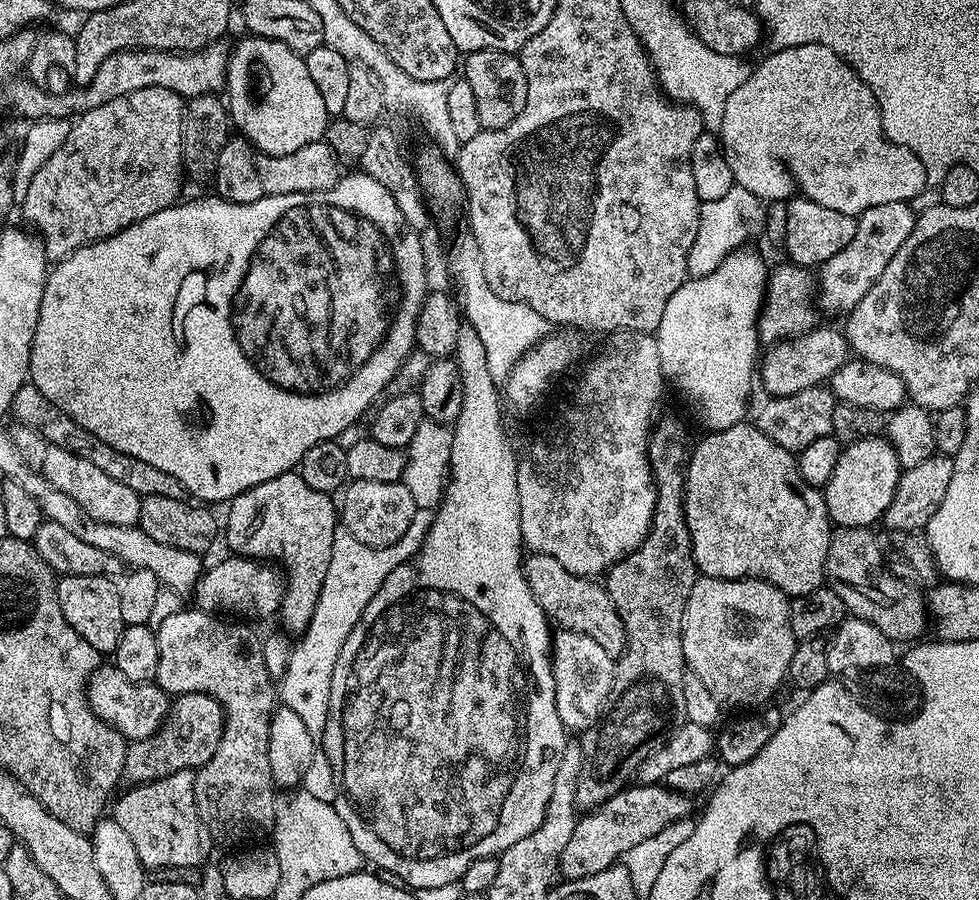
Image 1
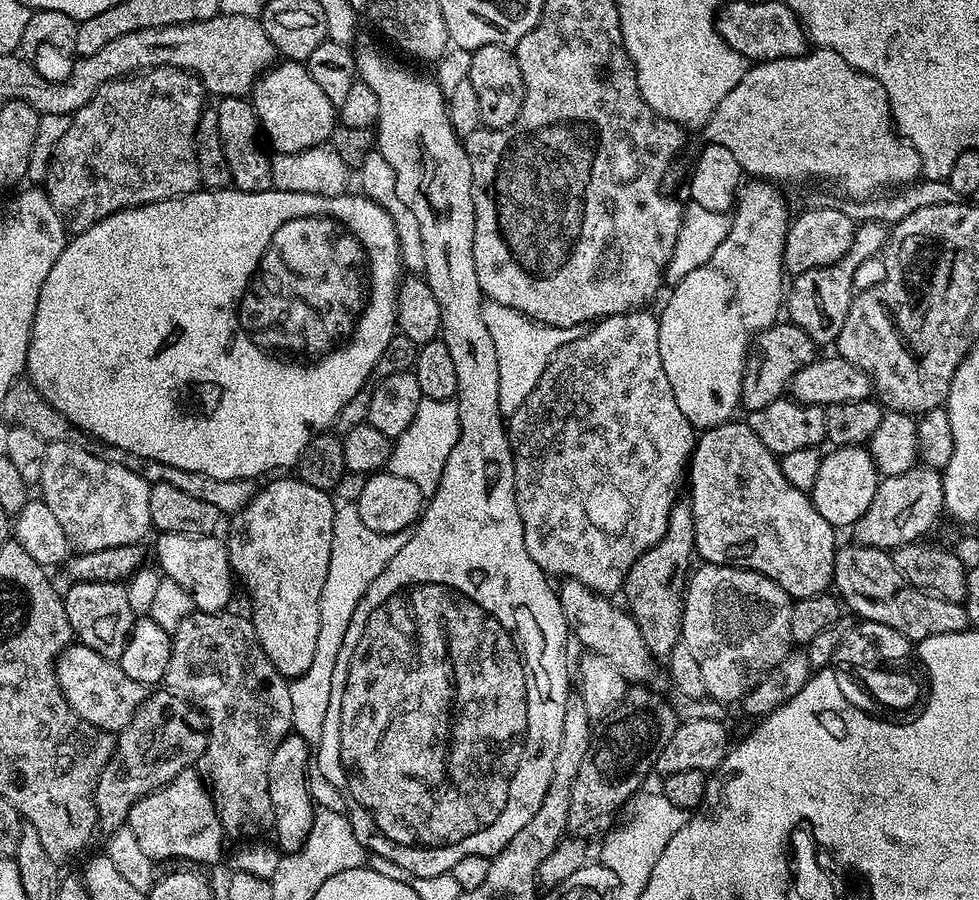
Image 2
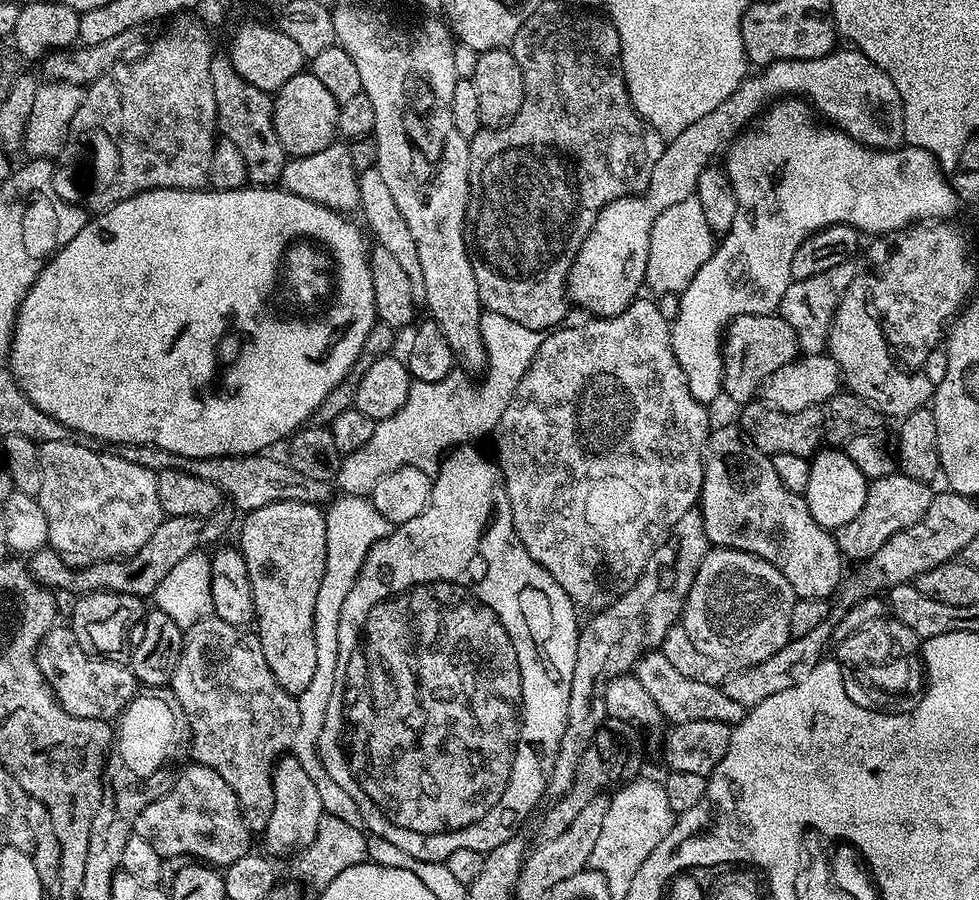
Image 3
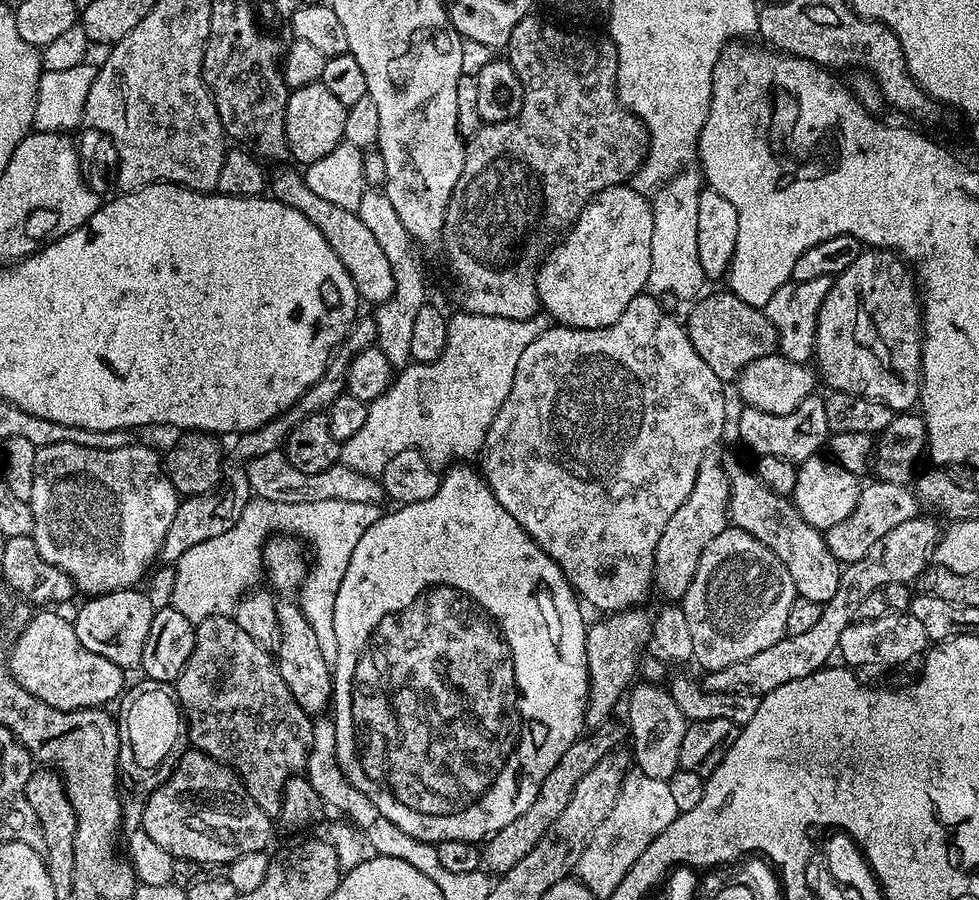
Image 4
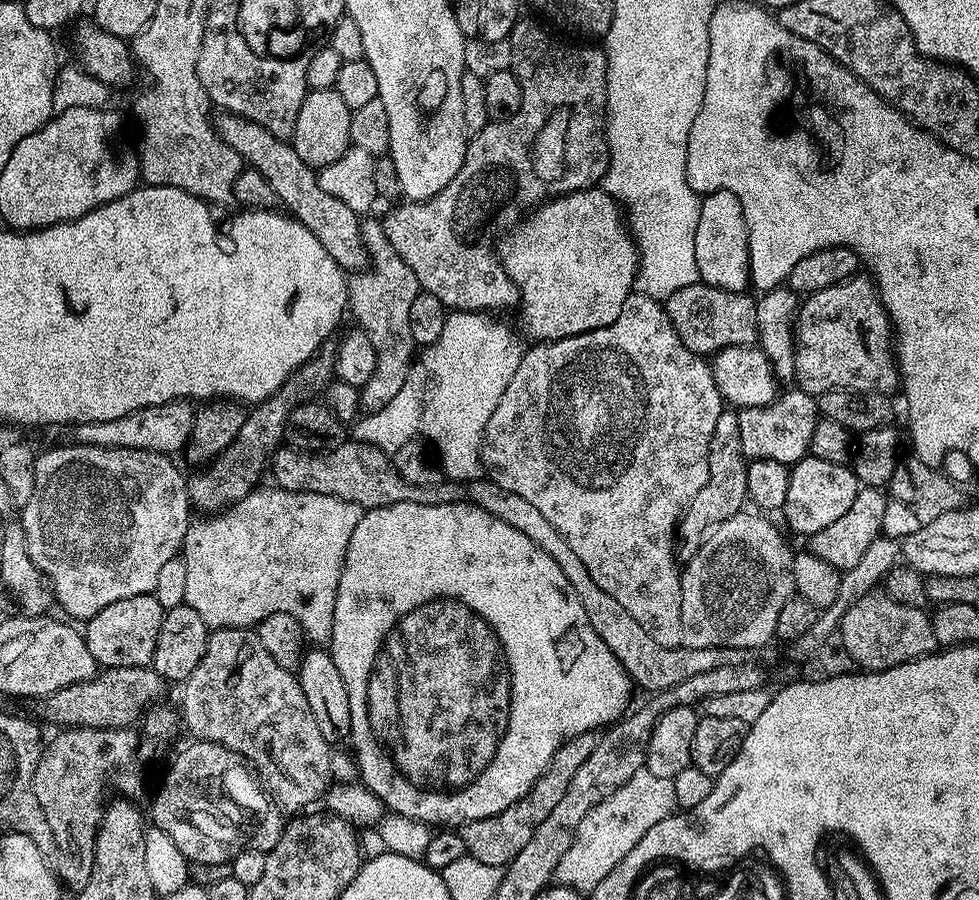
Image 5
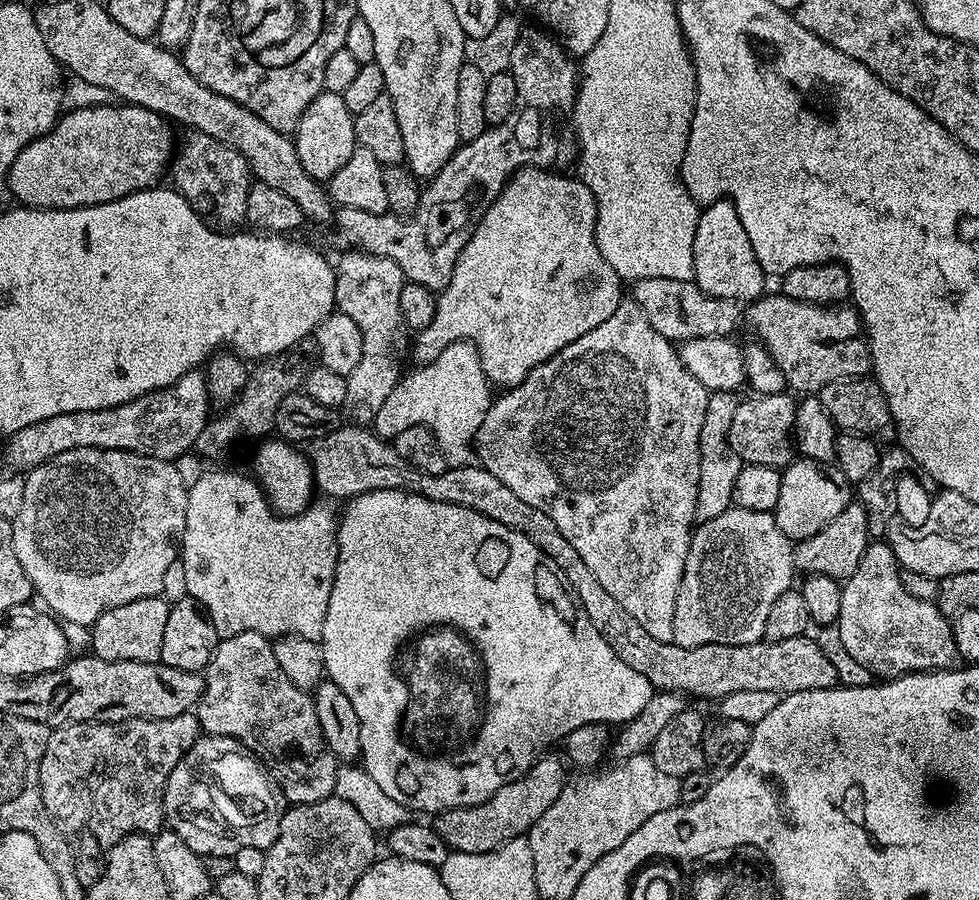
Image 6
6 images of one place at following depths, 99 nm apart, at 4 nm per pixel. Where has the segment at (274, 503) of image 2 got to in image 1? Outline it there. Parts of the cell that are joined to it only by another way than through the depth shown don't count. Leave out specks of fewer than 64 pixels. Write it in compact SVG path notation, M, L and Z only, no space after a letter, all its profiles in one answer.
M299 471L278 474L270 482L262 482L242 494L238 494L228 505L228 525L223 525L222 536L228 539L235 555L252 560L275 562L282 569L286 581L284 597L278 611L278 619L285 633L303 634L310 626L314 606L318 606L318 594L322 594L322 582L326 582L326 569L330 566L330 554L334 546L334 534L338 530L338 504L327 492L313 490L302 482Z

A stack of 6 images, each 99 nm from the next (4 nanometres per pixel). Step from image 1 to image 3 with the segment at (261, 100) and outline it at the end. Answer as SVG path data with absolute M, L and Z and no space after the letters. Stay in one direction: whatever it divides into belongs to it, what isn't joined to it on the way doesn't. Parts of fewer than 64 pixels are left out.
M303 70L297 76L290 78L286 86L274 93L272 102L272 117L274 130L278 134L278 142L282 142L285 153L289 157L318 154L318 150L326 150L337 139L336 123L338 110L334 94L314 78L311 70Z

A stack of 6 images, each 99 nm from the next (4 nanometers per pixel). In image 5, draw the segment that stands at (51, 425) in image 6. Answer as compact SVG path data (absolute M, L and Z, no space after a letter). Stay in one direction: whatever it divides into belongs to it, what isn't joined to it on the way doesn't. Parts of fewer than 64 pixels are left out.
M171 400L162 406L146 406L142 410L134 410L134 414L122 414L122 418L110 418L110 422L77 424L71 429L71 439L77 444L103 448L138 448L147 452L176 454L187 445L195 417L189 401Z

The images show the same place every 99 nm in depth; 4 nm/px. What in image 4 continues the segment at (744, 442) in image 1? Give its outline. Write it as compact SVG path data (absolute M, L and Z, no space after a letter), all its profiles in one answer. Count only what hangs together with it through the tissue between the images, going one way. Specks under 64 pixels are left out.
M723 457L724 473L728 479L728 514L731 527L742 528L754 538L758 538L767 548L774 550L778 558L790 570L790 578L796 587L797 596L810 598L810 602L824 605L834 598L838 591L838 578L842 571L840 561L830 554L830 546L826 546L824 533L819 528L810 526L802 514L798 514L795 504L786 496L774 494L762 478L756 476L751 467L748 468L734 457Z

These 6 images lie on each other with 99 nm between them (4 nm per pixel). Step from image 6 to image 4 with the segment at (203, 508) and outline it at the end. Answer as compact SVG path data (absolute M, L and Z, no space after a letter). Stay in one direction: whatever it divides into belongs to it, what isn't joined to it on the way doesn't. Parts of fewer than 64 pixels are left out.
M253 498L246 510L242 510L240 521L226 530L226 534L218 534L218 538L210 538L210 542L198 542L198 546L190 546L190 550L176 561L171 607L176 608L178 614L186 614L186 618L193 622L235 613L238 601L262 580L264 545L273 533L295 536L307 542L310 548L312 543L311 551L314 553L308 577L300 586L298 603L302 614L306 614L306 622L310 622L314 635L318 637L322 658L333 665L338 654L338 638L334 634L334 598L338 598L338 586L342 586L342 578L346 578L346 566L350 566L358 538L378 522L381 514L380 504L366 502L270 502Z

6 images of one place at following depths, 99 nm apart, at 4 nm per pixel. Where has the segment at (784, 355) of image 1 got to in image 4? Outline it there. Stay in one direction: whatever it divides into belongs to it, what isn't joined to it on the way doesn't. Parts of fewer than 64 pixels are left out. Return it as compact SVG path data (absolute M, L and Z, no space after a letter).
M731 290L723 291L713 296L701 295L691 305L693 308L688 312L686 331L702 362L706 362L706 366L710 366L720 380L732 382L746 366L750 366L750 362L777 351L776 331L766 318L764 309L742 302L742 298L735 296Z

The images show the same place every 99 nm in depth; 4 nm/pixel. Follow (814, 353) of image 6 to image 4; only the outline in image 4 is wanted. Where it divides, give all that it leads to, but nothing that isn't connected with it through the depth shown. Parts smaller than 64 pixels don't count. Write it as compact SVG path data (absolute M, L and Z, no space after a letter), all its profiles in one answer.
M864 250L854 266L833 279L822 310L818 310L814 368L831 391L880 400L899 414L915 409L920 399L920 346L923 342L922 300L913 269L895 252Z

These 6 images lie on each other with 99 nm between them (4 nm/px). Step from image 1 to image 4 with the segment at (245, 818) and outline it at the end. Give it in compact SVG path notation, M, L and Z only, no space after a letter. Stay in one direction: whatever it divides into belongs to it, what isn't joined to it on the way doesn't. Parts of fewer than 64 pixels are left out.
M231 615L211 616L196 624L194 654L190 654L190 662L182 670L180 679L176 681L174 692L178 697L178 703L184 713L184 718L188 722L189 745L195 751L204 752L208 756L213 756L215 760L220 760L227 764L240 777L250 794L250 798L254 798L254 802L258 802L258 806L262 806L264 813L273 818L279 817L282 810L284 784L292 776L303 773L308 763L308 751L312 748L312 726L314 720L308 713L300 709L298 702L294 702L294 694L290 694L286 682L282 682L282 674L276 668L273 653L269 649L263 648L258 642L254 642L254 638L250 638L250 634L246 634L246 630L242 630L242 626L238 626Z

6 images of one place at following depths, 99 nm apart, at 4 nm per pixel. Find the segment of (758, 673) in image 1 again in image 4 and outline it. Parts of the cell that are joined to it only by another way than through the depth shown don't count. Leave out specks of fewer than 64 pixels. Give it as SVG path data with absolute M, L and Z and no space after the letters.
M727 527L702 554L694 582L686 590L682 607L686 614L686 623L690 625L690 639L694 642L692 660L704 667L705 673L722 670L722 666L731 666L734 662L743 662L753 654L762 654L762 650L774 646L774 642L783 640L786 635L786 617L790 602L796 600L796 587L790 578L790 570L758 538L754 538L742 528Z

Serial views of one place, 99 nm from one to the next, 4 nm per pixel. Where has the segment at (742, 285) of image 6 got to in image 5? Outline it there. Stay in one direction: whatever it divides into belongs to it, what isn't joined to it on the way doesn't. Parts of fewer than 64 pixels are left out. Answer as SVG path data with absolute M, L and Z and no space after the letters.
M730 190L707 193L701 199L698 214L698 230L694 234L694 262L698 262L698 274L703 283L727 292L743 292L750 284L750 254L748 253L748 231L742 206Z

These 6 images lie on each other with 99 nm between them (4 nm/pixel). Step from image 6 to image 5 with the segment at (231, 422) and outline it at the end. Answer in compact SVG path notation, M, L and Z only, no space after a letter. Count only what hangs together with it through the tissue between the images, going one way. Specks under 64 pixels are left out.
M335 339L326 341L275 394L255 405L245 415L242 430L238 430L234 442L230 442L223 454L201 471L204 473L196 481L193 479L189 483L188 494L195 507L197 504L200 508L212 508L208 510L227 510L258 487L261 483L260 471L263 468L265 471L272 455L281 447L284 427L296 405L313 403L333 383L337 347Z

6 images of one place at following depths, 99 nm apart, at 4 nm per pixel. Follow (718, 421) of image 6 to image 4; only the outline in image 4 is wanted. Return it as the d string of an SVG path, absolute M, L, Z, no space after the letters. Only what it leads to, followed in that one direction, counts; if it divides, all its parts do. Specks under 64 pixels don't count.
M705 458L698 470L698 478L694 478L694 490L690 490L690 498L678 506L678 511L666 522L666 530L662 530L662 538L654 550L654 574L652 582L655 591L665 596L665 601L683 601L686 590L690 590L690 582L694 582L694 574L698 570L698 562L702 562L702 554L718 534L729 527L728 514L728 479L724 473L723 463L719 459Z

